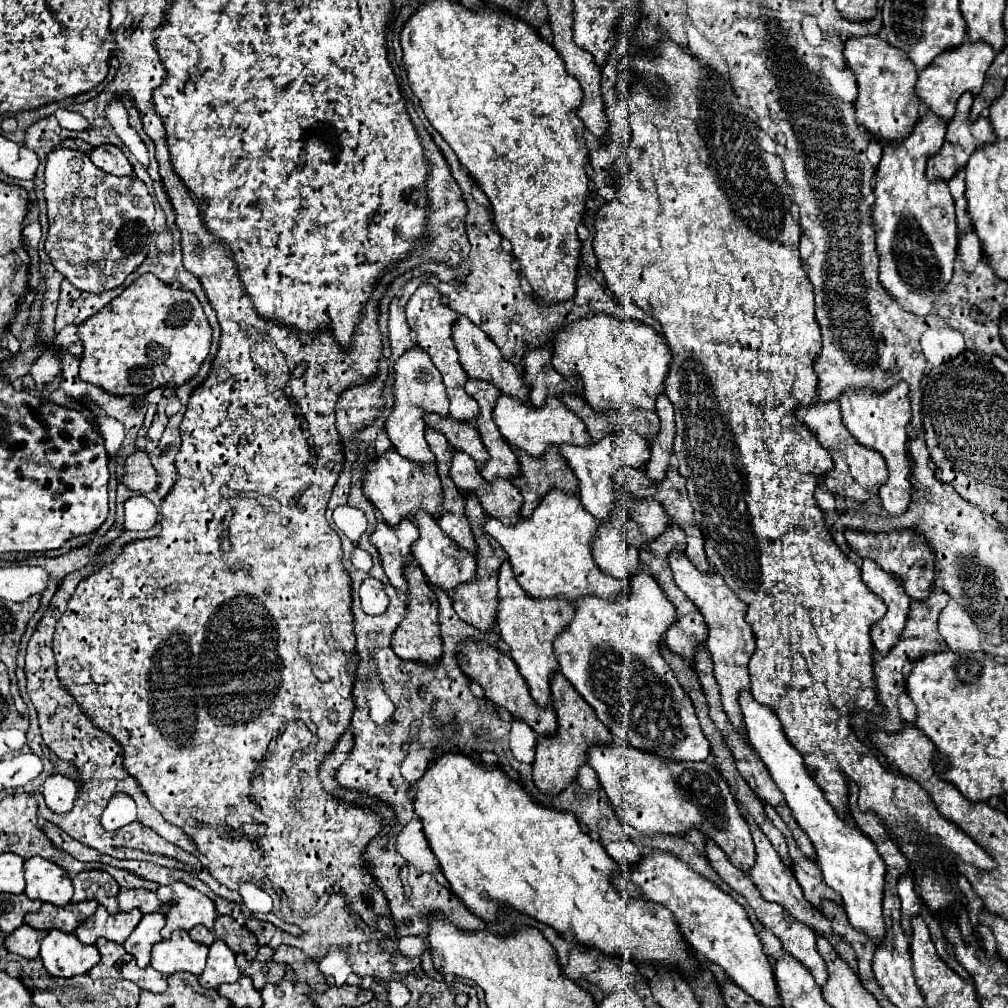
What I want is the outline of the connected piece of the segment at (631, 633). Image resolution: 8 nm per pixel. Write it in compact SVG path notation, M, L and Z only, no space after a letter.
M638 572L630 580L630 594L618 602L600 600L596 596L580 598L576 604L576 614L570 626L556 638L554 652L560 662L560 672L570 680L578 694L594 708L598 720L608 726L608 730L620 738L620 742L634 746L636 750L646 750L658 754L660 758L694 760L704 762L710 754L710 744L706 742L694 706L688 694L682 690L674 678L670 666L660 654L666 630L676 622L674 604L666 598L656 580L646 572Z

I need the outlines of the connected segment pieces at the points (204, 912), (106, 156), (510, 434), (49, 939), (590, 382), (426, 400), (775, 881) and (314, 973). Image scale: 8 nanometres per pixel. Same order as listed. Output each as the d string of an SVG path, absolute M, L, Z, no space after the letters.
M182 882L160 886L156 896L160 898L160 902L170 904L170 910L166 914L166 926L162 928L164 938L170 938L174 930L188 932L198 924L210 928L218 916L214 902L208 896Z
M100 146L92 150L90 160L104 172L114 176L134 176L132 164L118 146Z
M500 396L494 408L494 422L502 434L502 438L526 454L534 454L534 458L542 458L546 454L548 446L562 446L562 444L574 444L574 446L588 446L592 442L584 422L570 412L560 398L550 396L544 404L544 408L530 408L520 404L512 396Z
M50 930L40 944L40 958L52 976L72 978L88 974L100 960L100 952L96 946L82 944L74 934Z
M596 314L570 326L556 336L552 366L566 378L580 376L584 398L594 412L608 410L656 410L656 398L664 392L664 380L672 362L670 348L646 324L624 322L608 314Z
M412 348L406 354L402 354L394 364L394 372L396 372L396 378L394 378L396 404L386 422L388 438L394 446L394 450L398 450L398 454L402 454L404 458L408 458L420 466L426 466L426 464L434 462L434 454L430 452L426 438L424 438L424 432L426 432L424 416L428 412L440 414L442 418L446 418L450 414L450 410L448 410L450 400L446 398L442 376L422 348Z
M746 816L746 822L750 824L750 832L752 832L752 838L754 838L754 844L756 844L756 864L754 864L754 868L750 870L750 878L752 878L752 882L758 886L762 898L766 898L768 902L780 904L784 910L790 912L790 916L792 916L794 920L798 920L798 922L810 926L818 936L824 936L824 938L832 944L832 948L838 952L838 956L840 956L848 966L852 966L854 972L858 972L854 950L852 950L846 942L842 942L842 940L832 932L830 920L824 918L820 910L814 910L814 908L806 902L806 898L804 898L804 894L802 894L802 890L800 890L800 886L798 886L794 874L792 874L790 870L786 870L786 866L782 864L782 858L780 858L780 856L776 854L776 850L770 846L770 840L762 834L762 830L758 830L756 822L754 822L750 816Z
M290 946L276 948L274 962L288 964L296 972L298 980L304 982L304 984L308 984L316 992L324 992L328 988L324 974L318 970L318 964L308 954L304 954L298 948L290 948Z

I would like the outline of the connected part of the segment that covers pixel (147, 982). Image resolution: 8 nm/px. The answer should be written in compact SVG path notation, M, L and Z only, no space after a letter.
M130 960L130 962L126 962L126 964L122 966L122 976L124 976L126 980L138 984L142 990L150 990L150 992L154 992L154 994L164 992L166 986L168 986L164 974L156 972L156 970L150 968L150 966L148 966L148 968L138 968L134 960Z

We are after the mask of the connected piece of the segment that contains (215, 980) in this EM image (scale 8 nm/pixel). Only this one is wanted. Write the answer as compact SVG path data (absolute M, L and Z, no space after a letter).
M214 942L210 946L206 970L200 974L200 984L206 988L218 988L224 982L234 982L242 976L240 968L236 966L234 952L228 950L226 944Z

